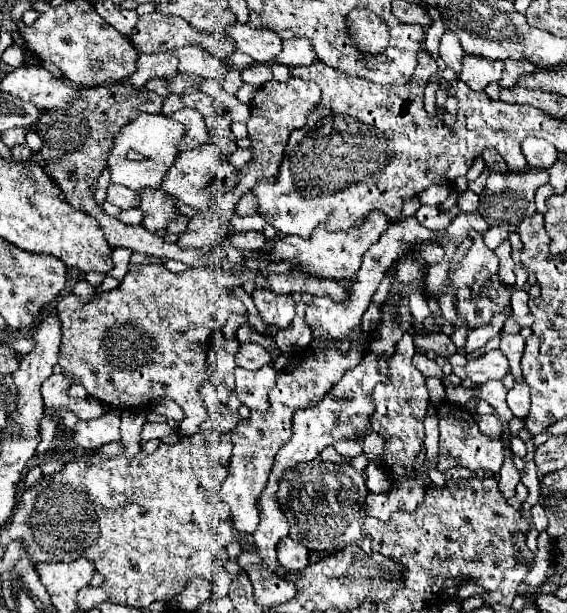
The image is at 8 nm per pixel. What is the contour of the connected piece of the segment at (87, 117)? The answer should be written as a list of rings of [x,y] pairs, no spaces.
[[[102,85],[102,87],[81,88],[79,96],[72,101],[68,109],[41,110],[40,117],[32,129],[44,141],[40,155],[48,163],[48,173],[56,179],[62,191],[68,195],[68,203],[98,219],[100,205],[90,197],[90,185],[96,183],[98,175],[106,167],[110,151],[114,147],[114,139],[120,129],[130,123],[138,113],[160,113],[162,97],[152,93],[152,97],[144,99],[144,105],[124,89],[124,85]]]

